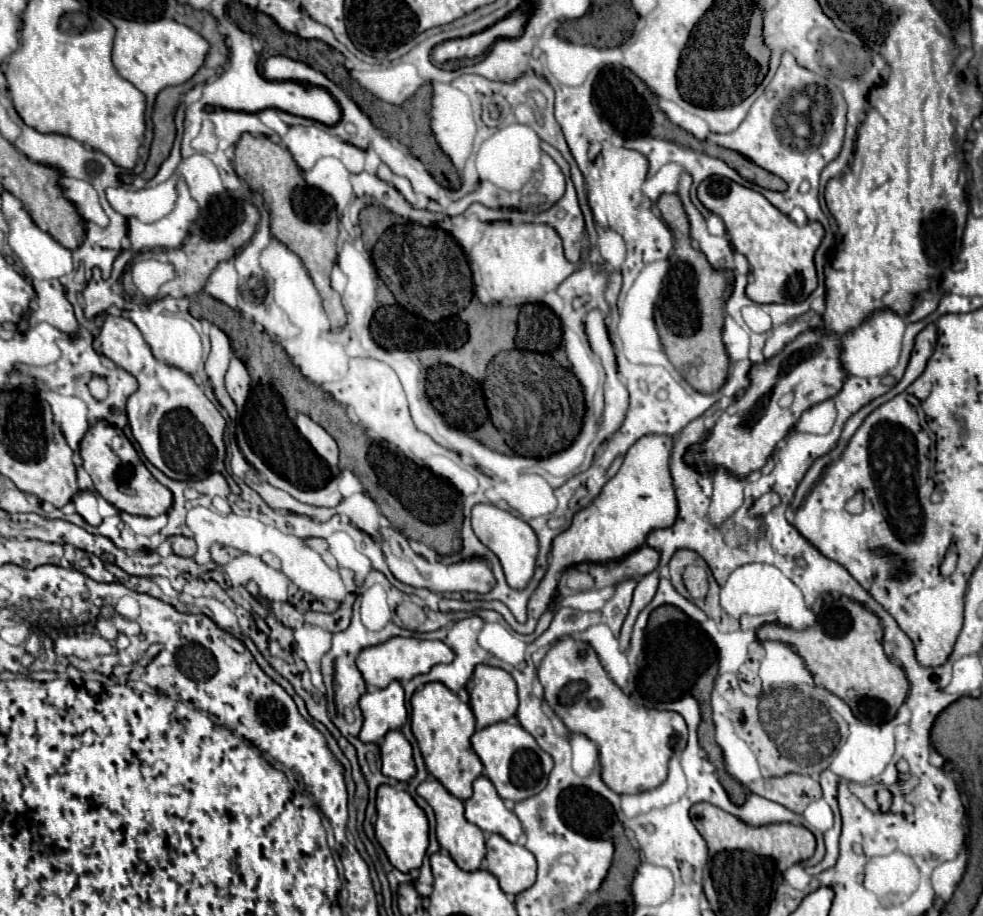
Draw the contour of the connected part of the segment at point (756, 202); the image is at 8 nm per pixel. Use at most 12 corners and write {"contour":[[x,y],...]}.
{"contour":[[709,177],[699,201],[751,267],[755,303],[817,287],[821,223],[799,227],[759,191]]}

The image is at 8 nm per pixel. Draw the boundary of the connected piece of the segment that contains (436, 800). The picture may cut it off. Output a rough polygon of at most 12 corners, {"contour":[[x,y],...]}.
{"contour":[[437,779],[417,793],[437,817],[437,841],[463,871],[485,859],[483,831]]}

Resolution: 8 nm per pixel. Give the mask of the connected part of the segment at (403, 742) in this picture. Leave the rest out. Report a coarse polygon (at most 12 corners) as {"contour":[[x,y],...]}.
{"contour":[[389,731],[381,745],[383,775],[409,781],[417,773],[411,743]]}

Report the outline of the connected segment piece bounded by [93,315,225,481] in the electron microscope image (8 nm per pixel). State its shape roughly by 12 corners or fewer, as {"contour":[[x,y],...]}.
{"contour":[[107,315],[93,347],[139,381],[127,415],[177,481],[225,473],[225,419]]}

